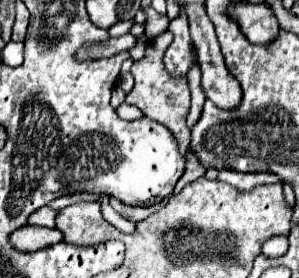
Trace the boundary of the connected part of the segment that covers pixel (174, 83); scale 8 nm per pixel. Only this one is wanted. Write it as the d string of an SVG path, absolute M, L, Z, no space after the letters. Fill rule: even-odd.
M165 31L165 33L161 33L159 37L151 39L147 43L145 57L135 61L133 67L131 67L131 75L135 77L135 87L127 95L125 101L129 105L139 107L145 117L151 117L153 121L157 121L157 123L165 125L167 129L171 129L171 133L175 135L175 139L179 143L179 149L181 149L183 157L185 157L189 141L191 141L191 131L185 125L185 117L189 113L189 87L187 87L187 77L171 77L167 73L165 65L163 65L163 55L165 55L167 47L171 45L171 41L173 41L171 31Z

